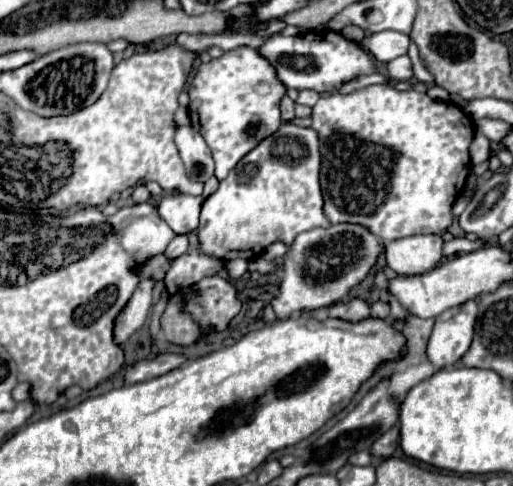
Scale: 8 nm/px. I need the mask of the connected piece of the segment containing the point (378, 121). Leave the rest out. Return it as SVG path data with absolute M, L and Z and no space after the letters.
M369 85L363 87L361 91L353 91L349 95L339 95L333 93L331 97L321 97L317 105L313 107L313 129L319 133L319 143L321 143L321 193L323 193L323 213L329 217L331 223L359 223L371 229L377 237L381 237L385 243L403 239L409 235L427 235L427 233L445 233L449 225L453 223L453 213L451 207L457 199L457 189L459 195L467 185L467 177L471 173L471 157L469 157L469 145L473 141L473 119L465 115L457 105L449 101L433 101L427 97L427 93L419 91L397 91L389 85Z

